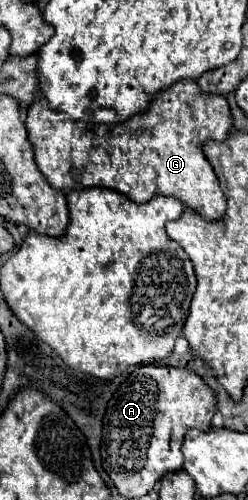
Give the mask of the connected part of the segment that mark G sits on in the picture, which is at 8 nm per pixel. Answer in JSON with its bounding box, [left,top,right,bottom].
[25,79,231,219]

